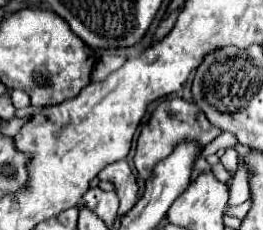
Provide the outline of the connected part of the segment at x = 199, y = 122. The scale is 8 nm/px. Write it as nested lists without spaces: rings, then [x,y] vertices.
[[[167,98],[167,100],[161,100],[159,106],[155,108],[155,112],[151,114],[149,122],[143,126],[141,130],[141,136],[137,140],[137,152],[135,152],[135,168],[139,172],[139,176],[143,180],[147,180],[155,168],[155,164],[161,160],[161,158],[167,158],[175,146],[179,142],[185,142],[185,140],[191,140],[191,142],[197,142],[201,144],[201,148],[205,148],[213,138],[217,138],[221,134],[219,128],[215,128],[207,116],[201,112],[201,108],[197,108],[197,104],[193,102],[185,102],[183,98]]]

